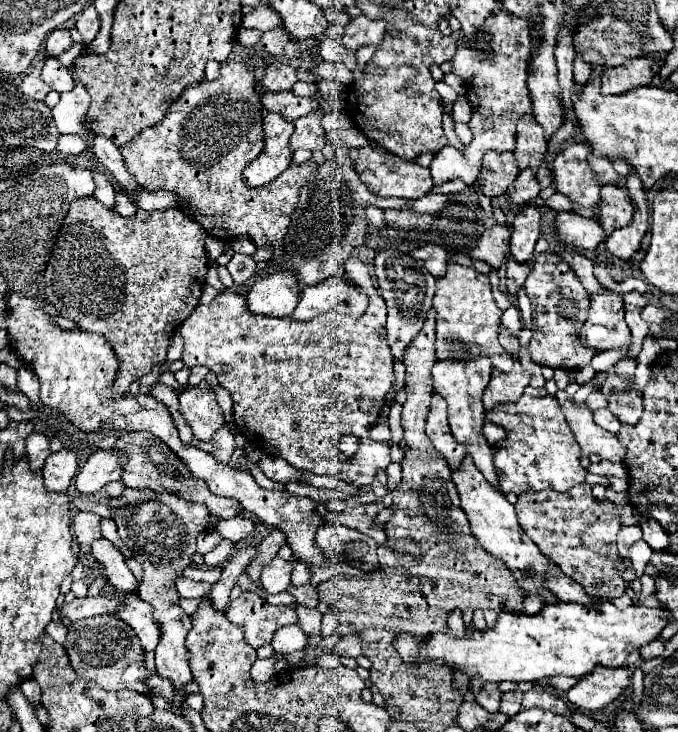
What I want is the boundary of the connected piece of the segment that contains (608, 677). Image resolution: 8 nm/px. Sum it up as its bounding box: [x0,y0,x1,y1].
[566,666,630,712]

